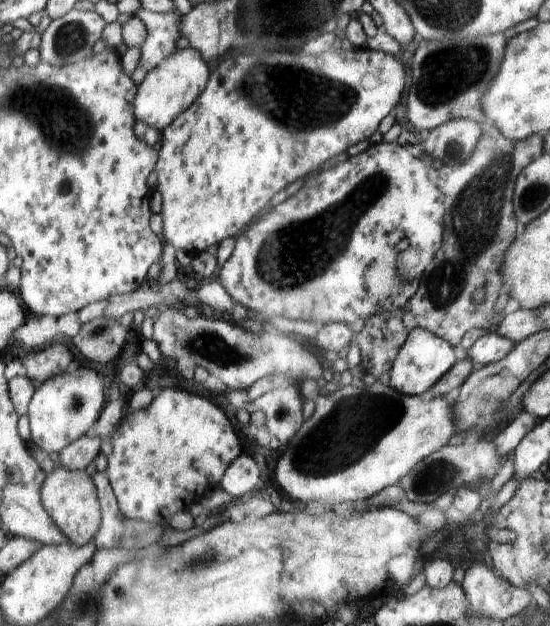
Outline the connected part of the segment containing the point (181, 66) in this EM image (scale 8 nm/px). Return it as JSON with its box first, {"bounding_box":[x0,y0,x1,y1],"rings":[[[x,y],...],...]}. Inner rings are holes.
{"bounding_box":[134,49,209,132],"rings":[[[179,49],[163,65],[149,71],[139,85],[138,96],[134,98],[134,117],[145,122],[148,127],[162,132],[175,118],[185,113],[195,99],[203,93],[209,80],[207,62],[197,49]]]}

